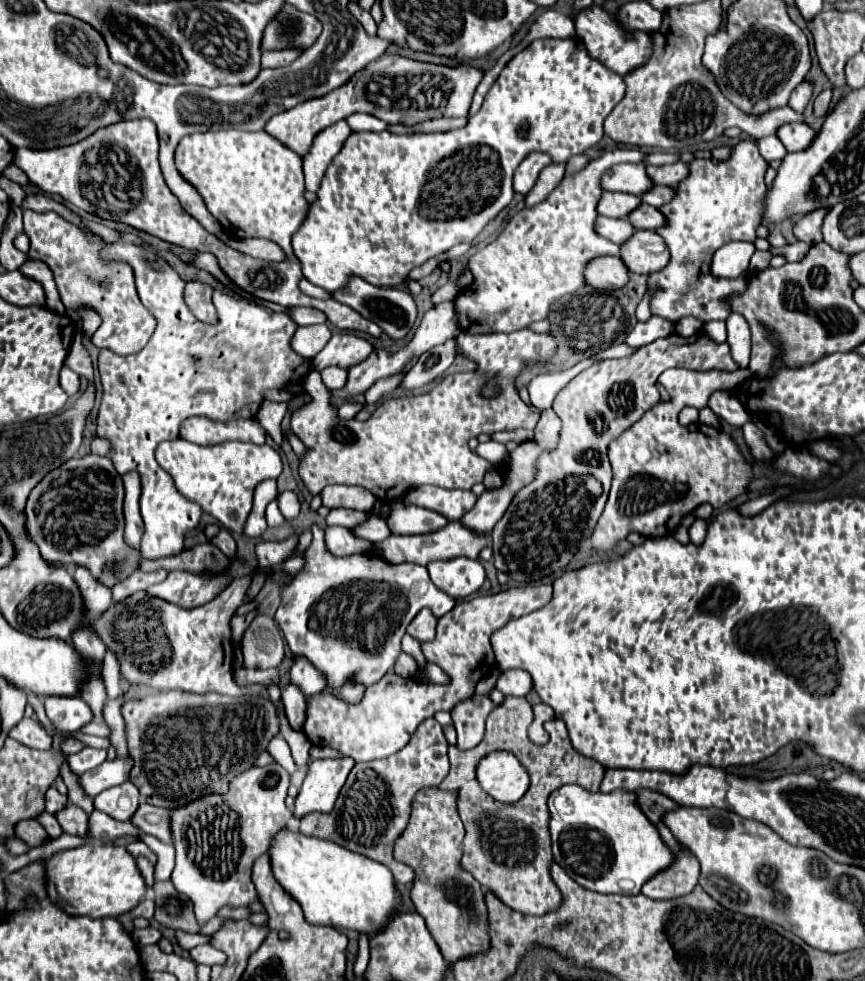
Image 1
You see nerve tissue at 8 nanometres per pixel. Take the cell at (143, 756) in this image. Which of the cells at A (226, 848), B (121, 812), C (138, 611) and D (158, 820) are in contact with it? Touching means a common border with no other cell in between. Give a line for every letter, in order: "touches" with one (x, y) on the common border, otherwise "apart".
A: touches (214, 792)
B: touches (136, 787)
C: touches (206, 692)
D: touches (155, 805)

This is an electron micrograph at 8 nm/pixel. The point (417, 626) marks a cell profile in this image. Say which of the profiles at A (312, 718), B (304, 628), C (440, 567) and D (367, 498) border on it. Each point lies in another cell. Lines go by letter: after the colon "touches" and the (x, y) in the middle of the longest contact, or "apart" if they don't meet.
A: touches (434, 634)
B: touches (418, 612)
C: apart
D: apart

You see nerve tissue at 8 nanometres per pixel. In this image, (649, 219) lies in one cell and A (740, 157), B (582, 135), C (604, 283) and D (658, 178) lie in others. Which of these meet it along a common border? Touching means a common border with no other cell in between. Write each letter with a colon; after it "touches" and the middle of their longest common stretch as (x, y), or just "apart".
A: touches (664, 218)
B: apart
C: apart
D: apart

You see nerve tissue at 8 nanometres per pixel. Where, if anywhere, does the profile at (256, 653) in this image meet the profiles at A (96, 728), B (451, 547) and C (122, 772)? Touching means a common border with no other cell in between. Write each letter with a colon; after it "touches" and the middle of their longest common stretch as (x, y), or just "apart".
A: apart
B: apart
C: apart

